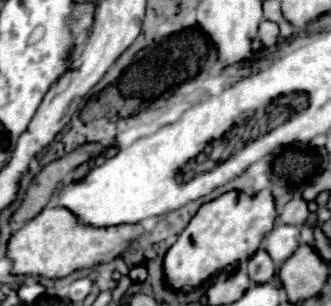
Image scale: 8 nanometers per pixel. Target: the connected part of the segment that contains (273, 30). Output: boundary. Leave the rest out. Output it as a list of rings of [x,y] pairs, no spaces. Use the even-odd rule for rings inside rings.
[[[263,20],[259,24],[259,38],[261,38],[265,48],[273,48],[279,42],[279,26],[277,26],[277,22]]]

